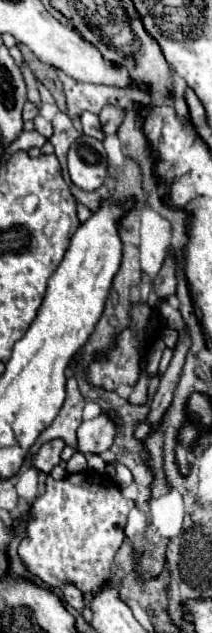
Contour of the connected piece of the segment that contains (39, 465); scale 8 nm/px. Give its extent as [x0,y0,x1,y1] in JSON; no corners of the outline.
[33,439,65,473]

